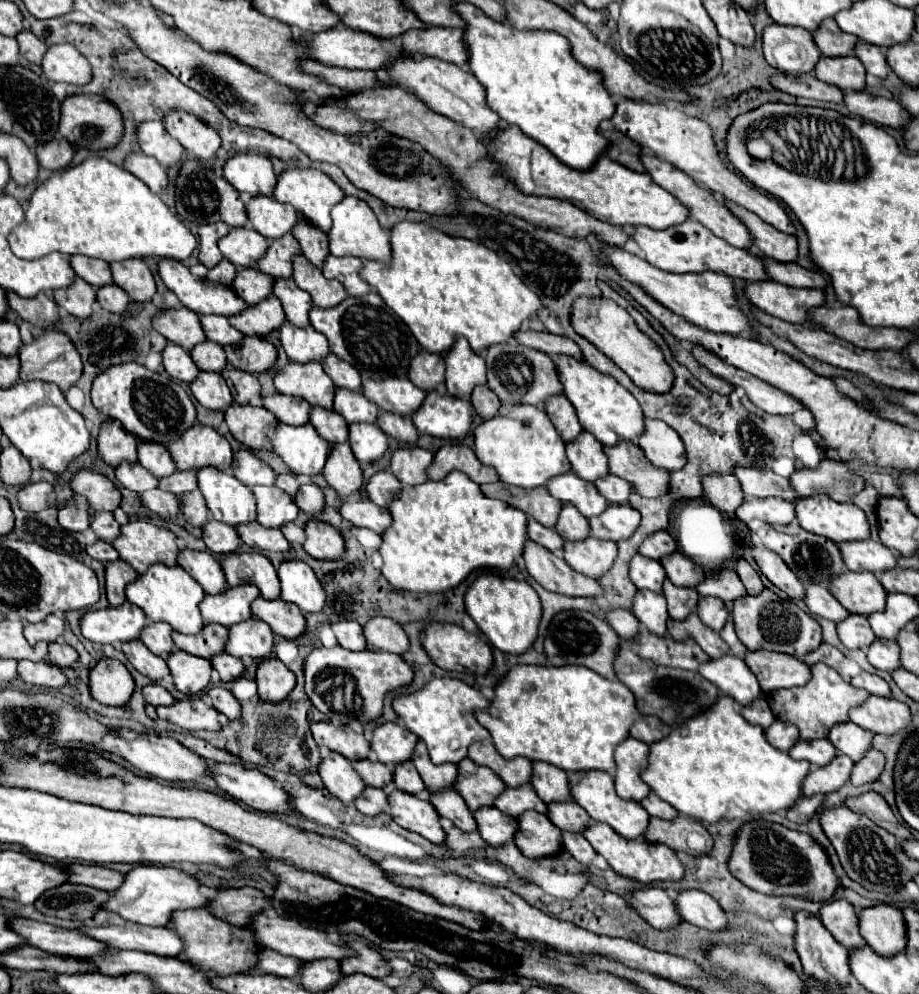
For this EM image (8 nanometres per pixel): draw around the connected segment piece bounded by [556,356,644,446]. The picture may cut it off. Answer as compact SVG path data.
M558 356L556 360L560 380L564 384L564 396L576 408L578 420L586 432L590 432L600 444L614 446L620 440L636 440L644 432L644 412L638 400L612 376L606 376L592 368L588 362L578 362L570 356Z

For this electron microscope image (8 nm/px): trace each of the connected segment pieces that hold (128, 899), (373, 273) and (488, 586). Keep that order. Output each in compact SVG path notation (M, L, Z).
M138 864L130 872L124 874L124 882L118 890L110 892L110 898L102 904L104 910L120 914L128 922L144 924L144 926L166 926L170 920L170 912L200 908L206 906L208 898L198 892L200 884L178 868L168 866L146 866Z
M400 222L392 228L392 262L374 262L366 260L360 276L380 292L382 300L402 316L408 328L414 332L416 340L422 348L434 354L446 354L454 346L454 338L464 336L474 352L494 344L506 344L518 330L528 328L530 318L542 310L540 298L512 272L510 264L502 260L490 248L466 240L444 234L436 228L430 228L422 222Z
M480 574L466 592L466 612L486 634L490 644L506 654L524 654L538 638L542 604L534 588L524 580Z

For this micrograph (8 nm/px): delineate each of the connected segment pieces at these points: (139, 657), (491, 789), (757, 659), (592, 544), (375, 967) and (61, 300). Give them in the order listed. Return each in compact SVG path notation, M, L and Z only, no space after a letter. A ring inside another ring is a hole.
M134 640L134 644L124 644L122 652L132 662L132 666L140 674L148 676L152 682L158 682L158 680L162 680L164 676L170 674L166 660L160 658L160 656L154 656L150 650L146 650L140 640Z
M470 758L458 764L458 772L460 776L454 790L466 800L472 812L484 806L494 806L494 800L506 790L506 784L490 768L478 766Z
M768 650L746 652L746 664L758 676L758 682L766 692L804 686L810 680L810 666L790 654Z
M594 536L582 542L566 542L564 544L564 558L566 562L580 574L588 578L602 578L614 564L618 556L616 542L598 540Z
M352 940L348 942L348 948L354 950L354 956L348 956L340 962L340 970L342 974L356 974L362 972L366 976L374 976L374 978L384 978L388 976L392 970L382 962L380 952L370 948L366 942L362 940Z
M78 278L74 288L66 288L66 292L54 292L54 300L68 314L76 318L90 318L96 304L96 290L86 280Z

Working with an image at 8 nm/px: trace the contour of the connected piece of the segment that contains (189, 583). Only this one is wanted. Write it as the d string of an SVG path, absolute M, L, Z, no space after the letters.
M152 564L146 574L138 576L136 584L130 584L126 588L128 602L136 604L146 612L146 616L152 622L166 622L180 634L200 634L204 628L204 620L200 616L200 602L204 600L206 592L202 586L180 566L178 568L166 568L164 564Z

